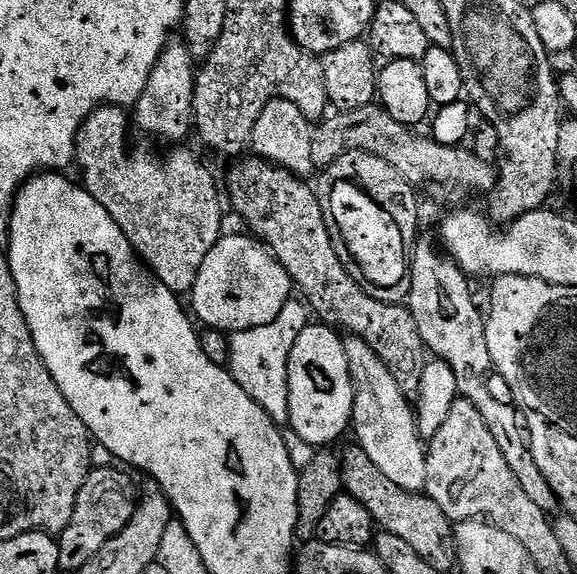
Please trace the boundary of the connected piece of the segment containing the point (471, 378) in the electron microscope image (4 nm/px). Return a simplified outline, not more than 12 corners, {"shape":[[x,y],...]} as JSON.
{"shape":[[411,248],[406,306],[534,505],[557,497],[490,357],[469,276]]}

